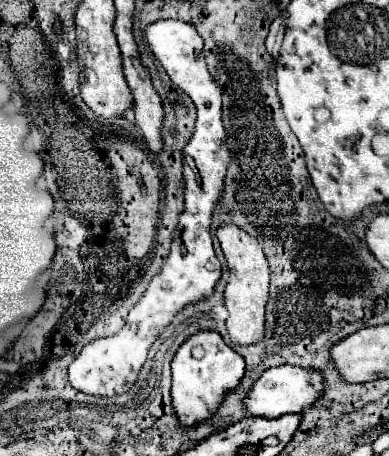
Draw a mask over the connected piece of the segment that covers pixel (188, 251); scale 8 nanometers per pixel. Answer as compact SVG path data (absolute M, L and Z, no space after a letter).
M157 20L145 28L147 44L153 56L161 62L171 82L183 90L197 108L197 122L193 136L181 150L183 156L183 196L185 208L179 214L177 236L173 232L171 252L159 274L153 276L141 300L129 310L127 324L113 336L95 338L85 344L79 356L69 364L67 374L75 390L95 396L119 396L135 384L137 372L147 358L149 346L171 322L177 310L213 292L217 280L221 278L221 262L213 252L213 242L209 234L213 206L223 188L225 168L229 164L229 146L225 142L225 128L221 124L221 90L207 72L203 56L203 40L197 30L181 20Z

